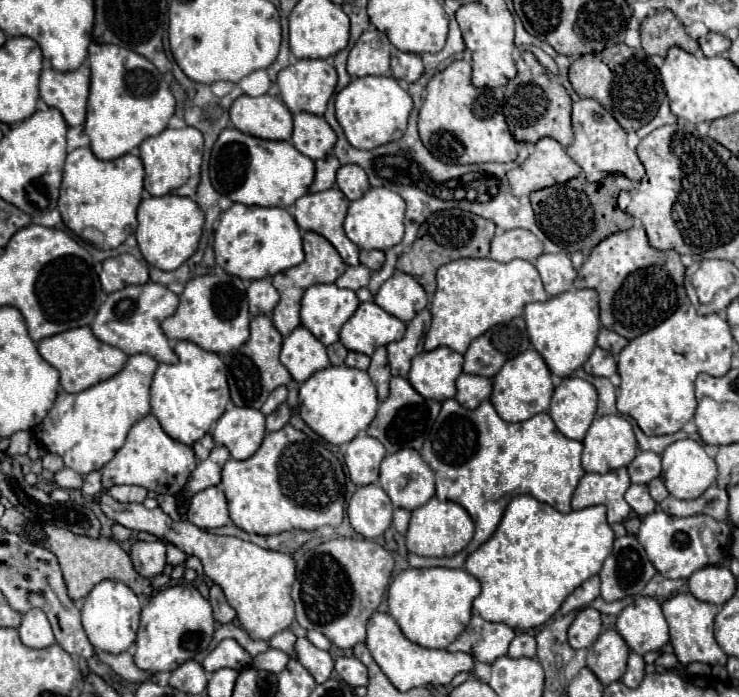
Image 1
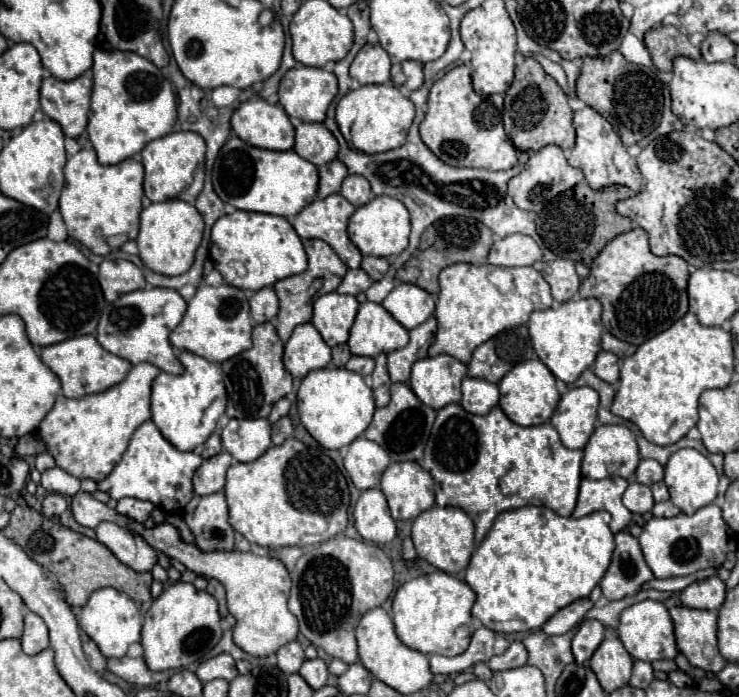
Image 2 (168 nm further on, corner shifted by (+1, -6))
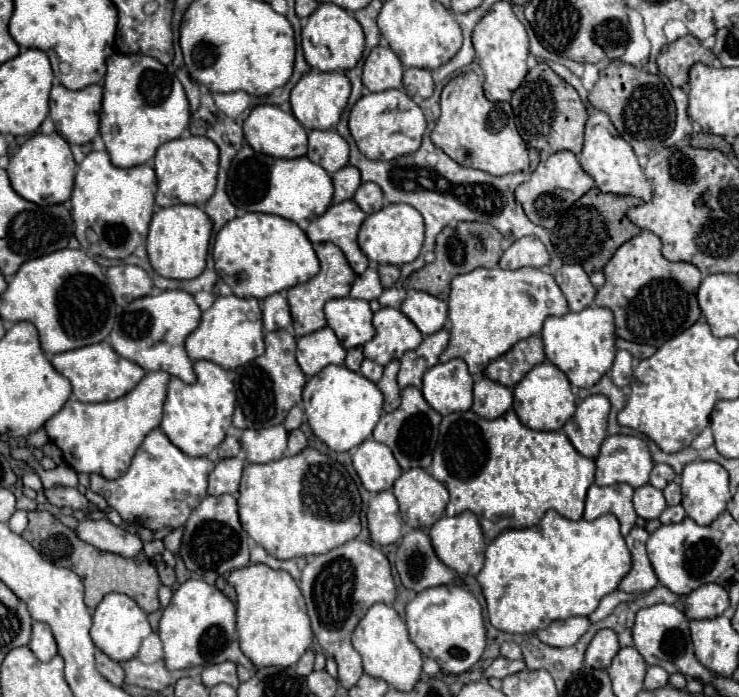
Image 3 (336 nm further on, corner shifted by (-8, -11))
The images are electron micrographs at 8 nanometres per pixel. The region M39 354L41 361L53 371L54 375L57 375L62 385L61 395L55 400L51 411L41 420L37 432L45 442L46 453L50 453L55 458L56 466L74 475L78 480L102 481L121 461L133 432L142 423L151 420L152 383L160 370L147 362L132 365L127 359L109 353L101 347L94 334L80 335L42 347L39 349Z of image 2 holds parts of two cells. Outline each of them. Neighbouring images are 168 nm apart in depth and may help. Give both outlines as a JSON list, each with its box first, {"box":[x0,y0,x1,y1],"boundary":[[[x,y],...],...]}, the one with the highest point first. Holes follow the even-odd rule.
[{"box":[39,334,132,399],"boundary":[[[94,334],[80,335],[42,347],[39,349],[39,354],[44,365],[49,367],[50,371],[53,371],[53,374],[60,379],[61,395],[73,399],[106,391],[109,387],[113,387],[125,379],[127,372],[132,367],[132,363],[127,359],[117,357],[117,355],[103,349]]]},{"box":[37,363,160,482],"boundary":[[[137,363],[132,365],[125,379],[122,379],[117,385],[109,387],[106,391],[85,395],[79,399],[58,396],[51,411],[41,420],[37,432],[45,442],[46,453],[50,453],[55,458],[56,466],[70,475],[74,475],[78,480],[93,479],[95,482],[99,482],[105,479],[115,465],[121,461],[133,432],[142,423],[151,420],[152,383],[159,373],[160,370],[151,363]]]}]

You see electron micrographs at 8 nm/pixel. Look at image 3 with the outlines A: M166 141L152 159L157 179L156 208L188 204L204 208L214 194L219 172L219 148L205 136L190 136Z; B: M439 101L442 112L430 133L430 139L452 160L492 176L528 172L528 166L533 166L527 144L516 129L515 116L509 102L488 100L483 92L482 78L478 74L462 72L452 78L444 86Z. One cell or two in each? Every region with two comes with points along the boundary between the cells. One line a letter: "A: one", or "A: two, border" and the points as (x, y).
A: one
B: one

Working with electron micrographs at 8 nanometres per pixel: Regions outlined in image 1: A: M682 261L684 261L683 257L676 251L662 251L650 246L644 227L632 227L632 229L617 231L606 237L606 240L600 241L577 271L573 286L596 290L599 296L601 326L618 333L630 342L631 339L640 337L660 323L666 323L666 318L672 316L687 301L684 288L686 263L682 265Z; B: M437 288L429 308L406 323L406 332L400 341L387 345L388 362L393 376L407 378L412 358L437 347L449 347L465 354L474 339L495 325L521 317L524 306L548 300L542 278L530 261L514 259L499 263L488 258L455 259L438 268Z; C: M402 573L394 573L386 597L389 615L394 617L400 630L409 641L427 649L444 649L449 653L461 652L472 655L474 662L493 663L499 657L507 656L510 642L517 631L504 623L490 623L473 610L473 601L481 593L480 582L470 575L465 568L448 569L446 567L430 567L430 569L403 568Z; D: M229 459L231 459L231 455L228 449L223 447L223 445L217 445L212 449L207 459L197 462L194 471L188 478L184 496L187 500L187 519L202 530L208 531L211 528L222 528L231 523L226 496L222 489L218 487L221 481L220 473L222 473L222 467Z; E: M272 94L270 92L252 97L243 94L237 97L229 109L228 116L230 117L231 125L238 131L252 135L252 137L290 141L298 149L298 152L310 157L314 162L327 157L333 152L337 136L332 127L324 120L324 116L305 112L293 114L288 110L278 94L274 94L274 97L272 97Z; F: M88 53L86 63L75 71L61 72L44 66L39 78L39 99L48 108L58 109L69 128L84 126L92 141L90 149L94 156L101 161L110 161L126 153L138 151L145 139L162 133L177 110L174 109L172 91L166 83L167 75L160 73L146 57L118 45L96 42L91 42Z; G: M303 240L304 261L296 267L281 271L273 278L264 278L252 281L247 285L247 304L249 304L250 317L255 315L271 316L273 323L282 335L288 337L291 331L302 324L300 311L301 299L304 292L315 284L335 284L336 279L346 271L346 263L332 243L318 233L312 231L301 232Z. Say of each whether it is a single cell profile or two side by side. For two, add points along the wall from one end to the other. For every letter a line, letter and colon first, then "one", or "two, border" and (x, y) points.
A: one
B: two, border (429, 308), (431, 321), (424, 335), (423, 348), (425, 350)
C: two, border (473, 611), (465, 628), (445, 650)
D: two, border (217, 486), (208, 486), (198, 490), (186, 499)
E: two, border (293, 114), (292, 127), (290, 140)
F: two, border (86, 63), (89, 66), (90, 74), (83, 125)
G: two, border (271, 278), (273, 287), (279, 295), (271, 315)

